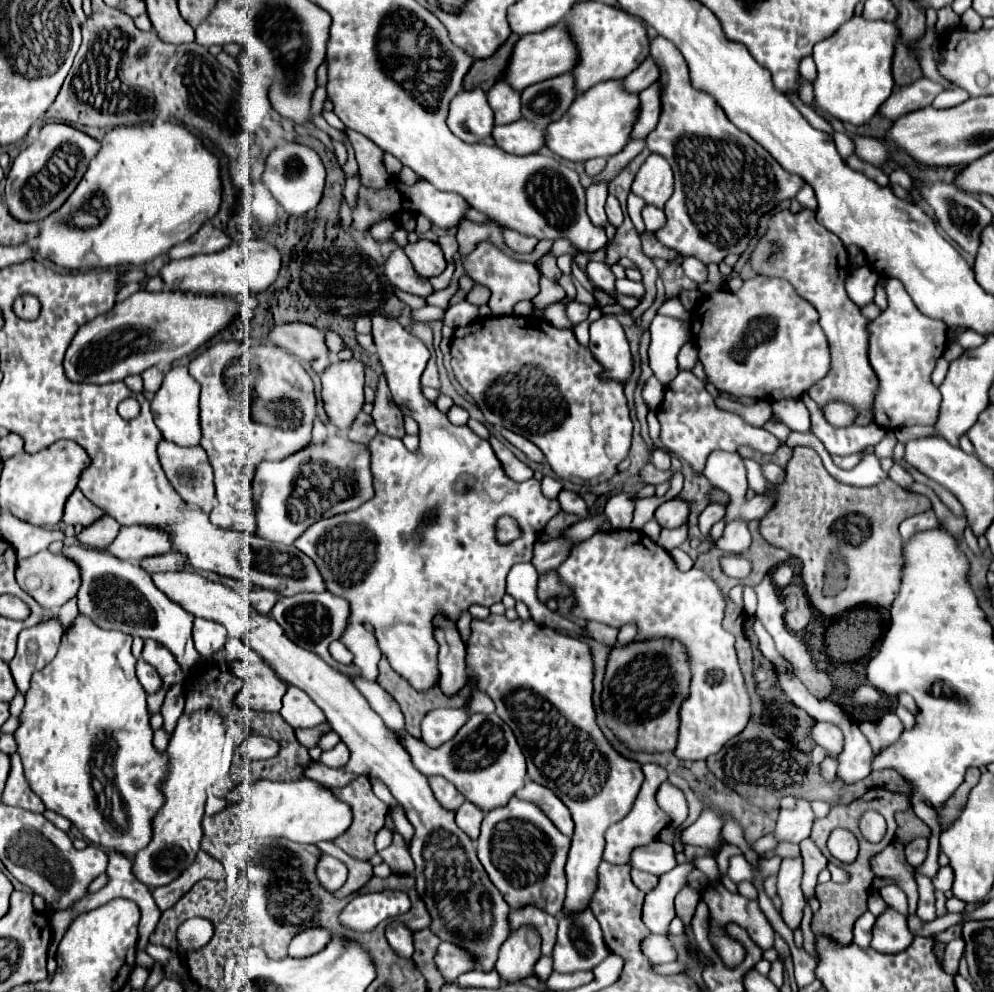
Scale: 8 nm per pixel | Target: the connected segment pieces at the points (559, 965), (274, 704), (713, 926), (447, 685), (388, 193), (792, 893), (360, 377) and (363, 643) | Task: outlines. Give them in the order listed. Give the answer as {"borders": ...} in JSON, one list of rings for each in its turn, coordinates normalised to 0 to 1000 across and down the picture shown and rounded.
{"borders":[[[[594,917],[577,923],[563,923],[561,950],[555,960],[557,980],[571,982],[600,976],[612,960],[604,931]]],[[[264,669],[264,677],[258,679],[256,685],[249,685],[247,692],[239,698],[237,710],[249,716],[280,718],[284,712],[286,698],[288,698],[288,690],[278,683],[272,671]]],[[[721,889],[713,890],[708,899],[706,899],[706,907],[712,911],[712,917],[714,917],[714,935],[712,935],[712,942],[714,942],[714,950],[722,962],[722,958],[726,956],[727,960],[731,961],[732,976],[738,976],[744,972],[749,965],[749,957],[747,953],[730,942],[730,931],[732,929],[740,929],[744,931],[746,935],[751,935],[751,940],[757,944],[757,948],[765,954],[765,956],[777,956],[779,952],[779,936],[775,933],[769,919],[765,917],[765,913],[761,907],[754,907],[742,900],[736,900],[727,892]]],[[[441,617],[437,623],[437,641],[443,651],[441,657],[441,675],[443,675],[443,692],[449,702],[459,700],[469,690],[469,651],[459,629],[447,619]]],[[[394,179],[386,190],[362,188],[358,208],[354,210],[354,226],[352,226],[352,230],[360,232],[360,234],[368,234],[378,224],[388,222],[390,218],[400,218],[400,214],[425,216],[441,230],[461,230],[461,226],[467,222],[471,212],[473,212],[473,206],[467,204],[465,198],[455,196],[455,194],[443,194],[427,179],[421,179],[416,185],[406,185],[406,183],[398,181],[398,179]]],[[[789,865],[783,879],[783,903],[787,907],[787,923],[793,935],[801,938],[807,927],[807,919],[811,913],[807,895],[807,867],[805,865]]],[[[338,363],[324,377],[324,403],[334,427],[348,435],[366,407],[366,365]]],[[[352,627],[342,643],[348,653],[356,659],[356,669],[362,673],[364,681],[370,685],[378,685],[380,681],[380,665],[382,665],[382,653],[378,647],[378,641],[366,631]]]]}

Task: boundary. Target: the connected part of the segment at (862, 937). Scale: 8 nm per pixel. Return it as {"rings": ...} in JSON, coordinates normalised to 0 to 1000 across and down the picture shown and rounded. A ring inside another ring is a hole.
{"rings":[[[869,919],[869,921],[861,927],[861,931],[859,931],[859,950],[861,950],[865,956],[873,956],[875,946],[877,946],[879,927],[881,927],[881,923],[877,923],[875,919]]]}

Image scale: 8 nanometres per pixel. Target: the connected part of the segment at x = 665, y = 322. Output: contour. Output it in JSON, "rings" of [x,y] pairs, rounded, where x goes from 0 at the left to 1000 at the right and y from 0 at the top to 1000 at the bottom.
{"rings":[[[660,317],[660,321],[654,327],[654,341],[656,341],[652,351],[654,371],[658,379],[670,389],[682,377],[680,357],[690,345],[696,343],[694,327],[684,321]]]}

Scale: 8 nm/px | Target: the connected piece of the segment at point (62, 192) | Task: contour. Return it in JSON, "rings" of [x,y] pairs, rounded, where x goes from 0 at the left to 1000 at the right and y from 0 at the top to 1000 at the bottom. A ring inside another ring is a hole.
{"rings":[[[62,123],[44,125],[38,139],[16,157],[6,177],[6,206],[10,216],[22,224],[38,224],[52,216],[74,194],[99,153],[101,143],[93,137]]]}

